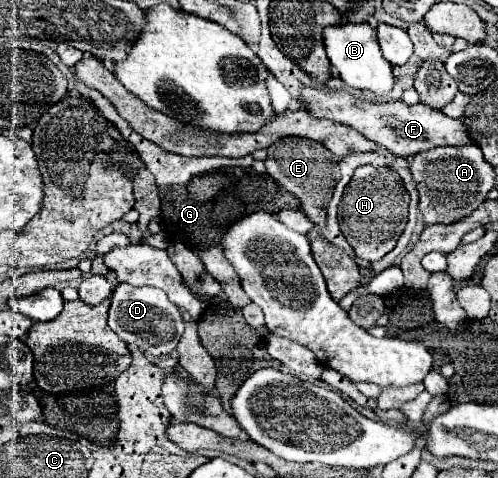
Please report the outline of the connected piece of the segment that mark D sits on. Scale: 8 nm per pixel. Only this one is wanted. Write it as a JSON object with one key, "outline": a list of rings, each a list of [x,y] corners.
{"outline":[[[118,283],[112,291],[112,303],[108,311],[108,327],[128,345],[136,345],[142,349],[144,355],[164,357],[170,355],[182,333],[184,333],[184,321],[180,309],[168,301],[166,293],[156,287],[136,287],[130,283]]]}

